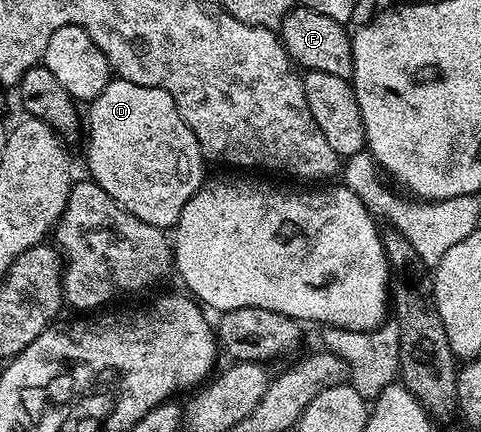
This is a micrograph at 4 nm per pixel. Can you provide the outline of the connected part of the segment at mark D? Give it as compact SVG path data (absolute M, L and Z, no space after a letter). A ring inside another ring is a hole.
M112 79L102 91L102 95L90 102L87 109L87 176L130 215L137 216L143 223L156 225L162 230L171 230L182 215L182 207L190 203L190 199L206 180L204 152L200 150L194 131L190 131L186 119L182 119L172 96L165 89L158 87L146 87L138 83Z

